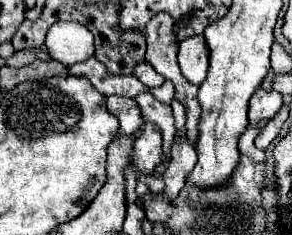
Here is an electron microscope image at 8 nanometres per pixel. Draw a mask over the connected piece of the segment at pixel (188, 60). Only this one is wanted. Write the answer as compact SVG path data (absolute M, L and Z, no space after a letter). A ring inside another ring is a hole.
M190 36L178 44L178 62L184 78L200 86L208 72L208 50L202 36Z

